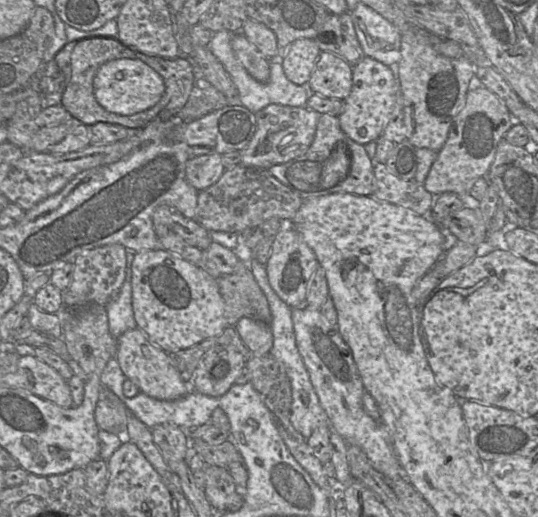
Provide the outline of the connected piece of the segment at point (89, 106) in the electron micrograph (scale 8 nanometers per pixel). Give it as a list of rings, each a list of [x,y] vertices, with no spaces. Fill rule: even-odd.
[[[92,37],[76,42],[70,61],[72,76],[65,88],[61,100],[61,106],[68,111],[72,118],[86,126],[102,122],[121,125],[130,130],[141,129],[155,119],[169,120],[167,118],[167,113],[166,115],[157,114],[158,111],[163,108],[160,107],[160,104],[155,109],[149,109],[128,118],[128,116],[125,115],[108,112],[97,102],[93,88],[93,80],[97,70],[101,65],[108,61],[124,58],[134,59],[132,50],[123,46],[118,40]]]

